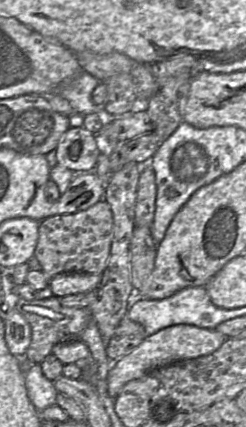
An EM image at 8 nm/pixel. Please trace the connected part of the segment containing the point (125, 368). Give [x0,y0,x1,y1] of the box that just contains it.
[106,324,227,398]

